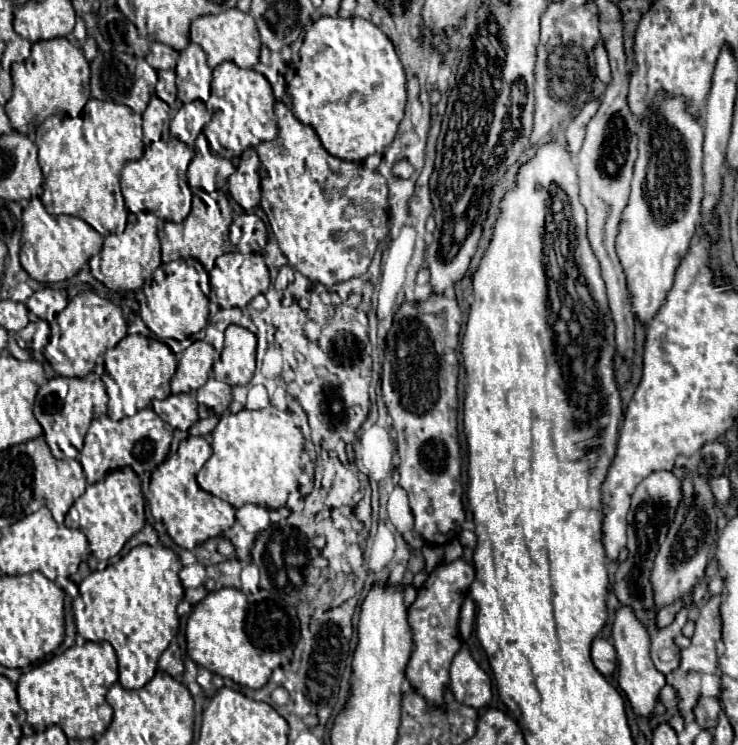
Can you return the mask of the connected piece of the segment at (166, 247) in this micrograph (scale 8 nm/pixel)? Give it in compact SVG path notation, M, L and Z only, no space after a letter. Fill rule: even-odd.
M203 190L194 192L192 197L192 211L182 223L166 222L163 229L161 258L167 263L180 258L193 258L199 261L207 272L214 267L216 257L232 251L229 239L229 226L232 223L232 208L229 198L220 193L217 198ZM225 202L225 207L224 207Z

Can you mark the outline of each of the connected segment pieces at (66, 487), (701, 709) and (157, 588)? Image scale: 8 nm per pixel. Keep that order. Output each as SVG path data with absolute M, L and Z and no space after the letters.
M56 459L56 465L34 465L34 495L46 497L56 523L62 523L72 503L86 489L86 475L78 459Z
M700 697L694 709L696 721L702 729L714 729L718 723L718 713L720 713L720 701L710 699L710 697Z
M138 545L118 563L108 565L102 571L93 571L78 585L79 594L72 603L77 632L87 641L108 641L116 649L120 671L118 681L124 689L140 689L154 677L160 655L178 631L176 605L184 597L184 589L178 577L180 569L182 563L172 549Z

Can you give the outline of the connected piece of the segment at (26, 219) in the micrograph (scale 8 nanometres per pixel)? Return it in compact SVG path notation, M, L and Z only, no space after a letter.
M30 199L28 207L24 209L22 215L24 231L22 231L22 251L20 251L20 263L24 271L40 281L40 283L56 283L56 281L66 281L74 277L82 265L88 263L88 259L102 249L104 237L92 229L86 221L70 215L50 215L42 201Z

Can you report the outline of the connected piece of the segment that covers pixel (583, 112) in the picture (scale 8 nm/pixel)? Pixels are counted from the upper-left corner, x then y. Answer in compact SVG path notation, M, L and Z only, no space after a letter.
M598 99L588 101L588 103L578 111L578 115L568 123L568 127L566 127L564 145L566 145L566 149L568 149L568 153L570 153L572 157L580 151L582 141L584 141L584 133L586 133L586 125L588 125L588 121L592 119L592 115L598 111L598 105L600 105Z

